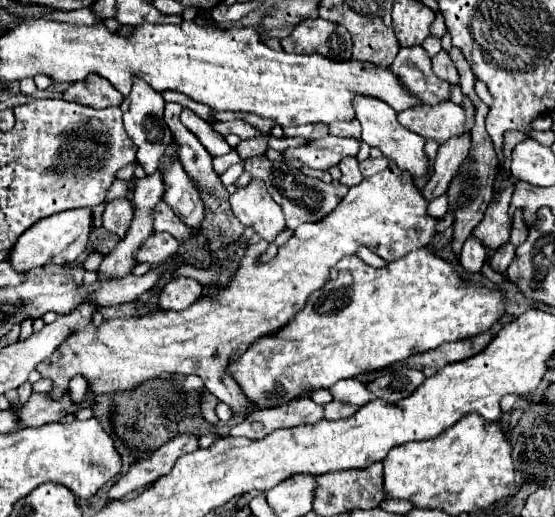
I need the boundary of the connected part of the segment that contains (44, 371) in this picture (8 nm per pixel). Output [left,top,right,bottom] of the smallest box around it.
[37,162,439,414]

